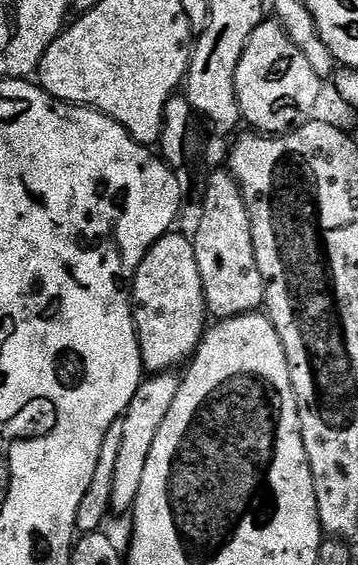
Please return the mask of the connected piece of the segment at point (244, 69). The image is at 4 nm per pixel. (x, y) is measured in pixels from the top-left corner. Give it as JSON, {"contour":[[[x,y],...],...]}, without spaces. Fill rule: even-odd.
{"contour":[[[263,19],[257,30],[253,30],[245,46],[245,54],[241,54],[241,62],[237,62],[235,89],[240,117],[246,123],[248,120],[256,133],[281,136],[313,119],[323,88],[324,81],[313,74],[313,66],[309,66],[305,54],[293,46],[279,21]]]}

